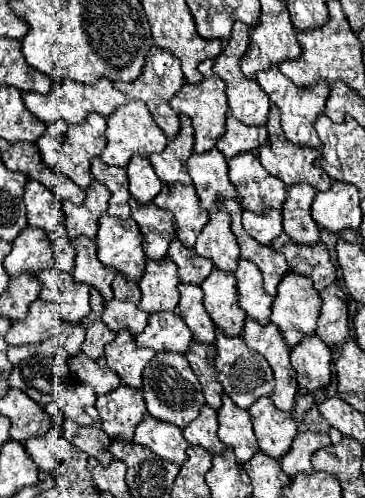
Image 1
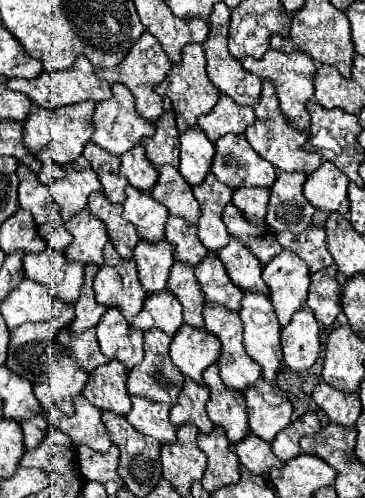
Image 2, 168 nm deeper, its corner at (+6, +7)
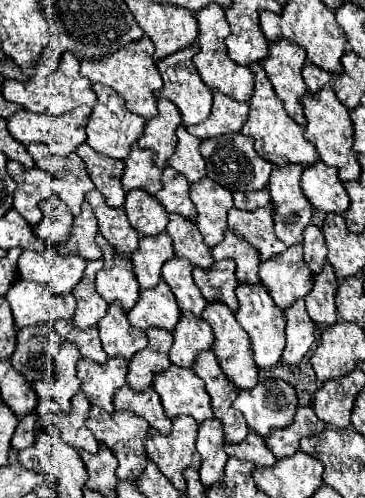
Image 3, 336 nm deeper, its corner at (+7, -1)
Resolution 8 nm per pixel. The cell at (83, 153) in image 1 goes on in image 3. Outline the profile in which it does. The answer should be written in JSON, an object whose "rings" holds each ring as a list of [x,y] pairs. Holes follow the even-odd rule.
{"rings":[[[79,106],[79,108],[75,108],[71,112],[65,112],[61,116],[51,116],[49,112],[45,112],[45,114],[31,113],[23,109],[19,111],[17,116],[11,116],[7,120],[7,130],[11,132],[11,136],[15,140],[19,140],[25,146],[31,144],[31,142],[45,142],[53,154],[69,156],[71,152],[77,150],[77,146],[81,146],[87,140],[85,126],[87,126],[89,114],[91,114],[89,106]]]}

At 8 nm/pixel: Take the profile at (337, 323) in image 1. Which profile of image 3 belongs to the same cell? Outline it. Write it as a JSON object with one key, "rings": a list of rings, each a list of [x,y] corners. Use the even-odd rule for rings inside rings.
{"rings":[[[325,264],[325,270],[315,276],[313,290],[305,296],[307,312],[317,324],[331,326],[337,322],[335,290],[337,290],[337,278],[335,278],[333,266]]]}

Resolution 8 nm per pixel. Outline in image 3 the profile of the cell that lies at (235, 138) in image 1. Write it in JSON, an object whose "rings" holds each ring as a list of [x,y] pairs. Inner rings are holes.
{"rings":[[[213,94],[213,110],[207,122],[197,126],[189,126],[187,132],[195,134],[197,138],[215,138],[223,134],[235,134],[241,130],[245,120],[249,118],[249,106],[241,104],[225,94]]]}

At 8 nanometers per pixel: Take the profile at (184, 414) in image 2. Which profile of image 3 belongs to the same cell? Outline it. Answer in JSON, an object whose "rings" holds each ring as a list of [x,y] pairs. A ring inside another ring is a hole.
{"rings":[[[171,366],[167,372],[155,376],[153,388],[161,396],[169,420],[187,414],[201,424],[213,418],[211,398],[205,392],[205,384],[191,368]]]}

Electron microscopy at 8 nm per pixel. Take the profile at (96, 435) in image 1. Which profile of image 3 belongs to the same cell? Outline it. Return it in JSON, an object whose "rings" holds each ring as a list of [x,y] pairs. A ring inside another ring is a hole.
{"rings":[[[79,390],[73,398],[71,398],[71,412],[61,416],[55,426],[59,428],[63,440],[77,448],[77,450],[87,450],[87,452],[97,452],[99,450],[99,442],[95,440],[93,432],[89,430],[89,426],[85,424],[87,416],[89,416],[89,410],[91,410],[91,404],[85,400],[83,392]]]}

